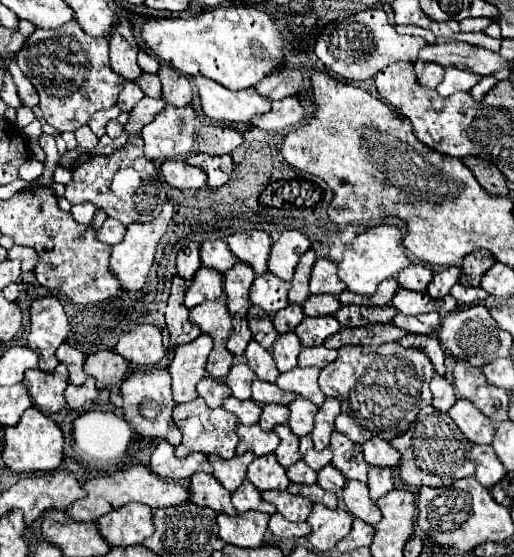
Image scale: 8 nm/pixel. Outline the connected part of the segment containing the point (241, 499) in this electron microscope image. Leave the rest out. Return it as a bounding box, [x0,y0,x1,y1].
[232,480,276,514]

